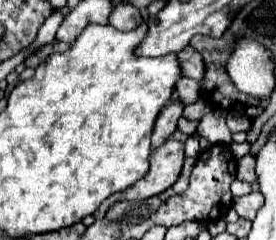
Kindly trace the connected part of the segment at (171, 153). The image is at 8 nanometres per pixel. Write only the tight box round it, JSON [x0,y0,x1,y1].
[93,139,185,219]

